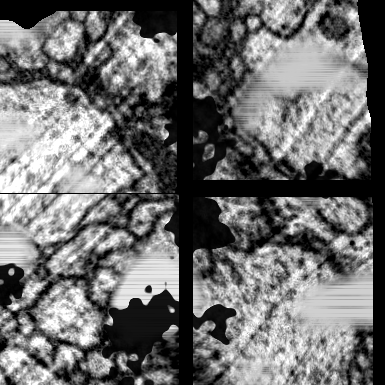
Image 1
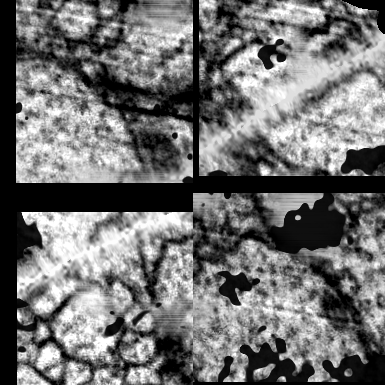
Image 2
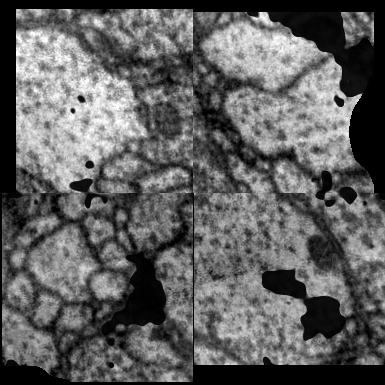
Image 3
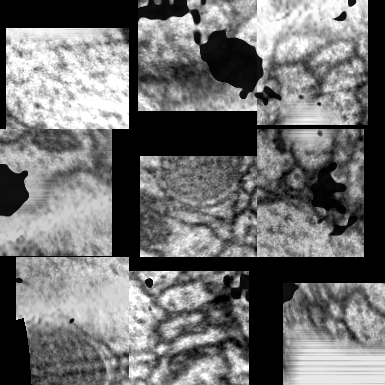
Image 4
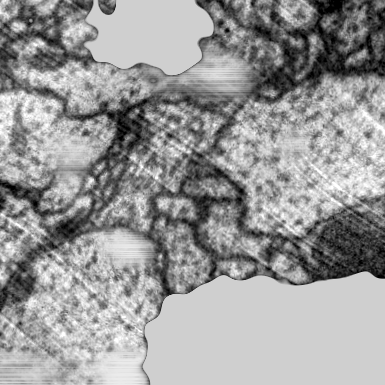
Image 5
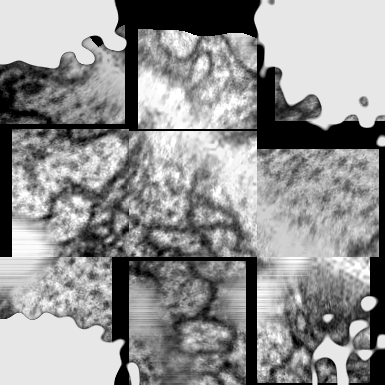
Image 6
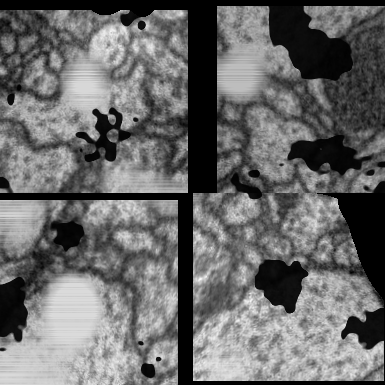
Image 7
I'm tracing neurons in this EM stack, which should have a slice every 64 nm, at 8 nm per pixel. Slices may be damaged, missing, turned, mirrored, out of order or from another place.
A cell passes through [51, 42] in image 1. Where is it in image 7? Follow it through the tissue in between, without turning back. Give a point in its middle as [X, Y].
[239, 209]

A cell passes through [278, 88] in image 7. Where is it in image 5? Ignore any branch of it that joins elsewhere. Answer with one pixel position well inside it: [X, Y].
[288, 271]

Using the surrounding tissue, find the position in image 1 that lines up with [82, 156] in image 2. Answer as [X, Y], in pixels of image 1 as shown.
[85, 171]

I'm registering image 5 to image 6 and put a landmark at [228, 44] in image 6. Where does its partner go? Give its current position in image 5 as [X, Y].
[224, 7]

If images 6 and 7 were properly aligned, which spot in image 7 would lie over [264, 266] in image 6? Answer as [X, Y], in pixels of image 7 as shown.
[280, 78]

